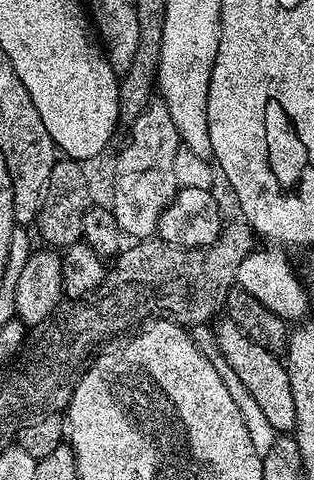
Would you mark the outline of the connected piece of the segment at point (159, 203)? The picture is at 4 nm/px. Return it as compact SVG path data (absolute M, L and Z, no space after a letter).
M160 100L150 101L128 127L129 139L121 150L121 159L113 170L113 202L111 209L119 220L122 235L133 240L149 240L156 235L159 216L171 204L178 192L175 180L175 152L182 146L179 132L171 121L167 104Z

